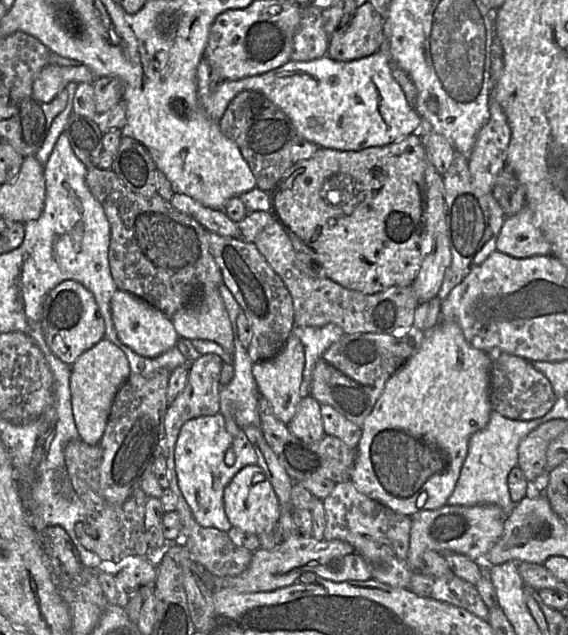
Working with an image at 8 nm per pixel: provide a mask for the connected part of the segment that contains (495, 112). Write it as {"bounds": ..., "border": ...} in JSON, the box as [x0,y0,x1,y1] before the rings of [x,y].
{"bounds":[467,91,511,193],"border":[[[491,91],[489,96],[488,106],[490,111],[490,118],[488,122],[479,130],[472,151],[469,157],[467,158],[468,169],[471,174],[474,185],[484,193],[492,193],[496,179],[500,171],[506,165],[506,155],[511,137],[511,130],[506,115],[503,112],[501,106],[491,97]]]}

